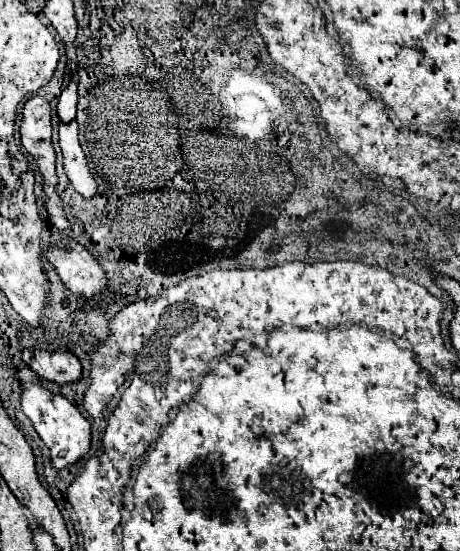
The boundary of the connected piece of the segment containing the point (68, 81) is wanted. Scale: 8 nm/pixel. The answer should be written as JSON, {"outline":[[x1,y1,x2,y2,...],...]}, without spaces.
{"outline":[[68,64,68,70,64,72,64,82,62,82,62,94,58,98,58,116,62,122,70,122,76,116,76,94,78,88,78,76,76,70,72,70,72,64]]}

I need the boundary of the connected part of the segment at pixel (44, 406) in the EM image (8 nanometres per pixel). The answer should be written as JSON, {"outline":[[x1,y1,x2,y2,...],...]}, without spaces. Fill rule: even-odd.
{"outline":[[40,380,20,384,20,388,22,388,22,394,20,394,22,410,32,420,34,430,40,434,44,444,50,448,52,466,56,470,62,470,78,462,90,450,90,422,60,392,48,390]]}

